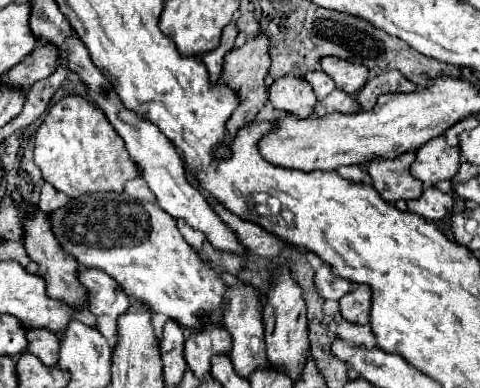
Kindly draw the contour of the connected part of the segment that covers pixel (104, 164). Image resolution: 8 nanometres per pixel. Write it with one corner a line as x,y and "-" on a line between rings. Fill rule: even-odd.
70,95
54,103
36,131
34,163
40,167
42,177
68,197
98,191
122,191
126,181
138,177
138,167
130,161
126,145
106,115
92,101

